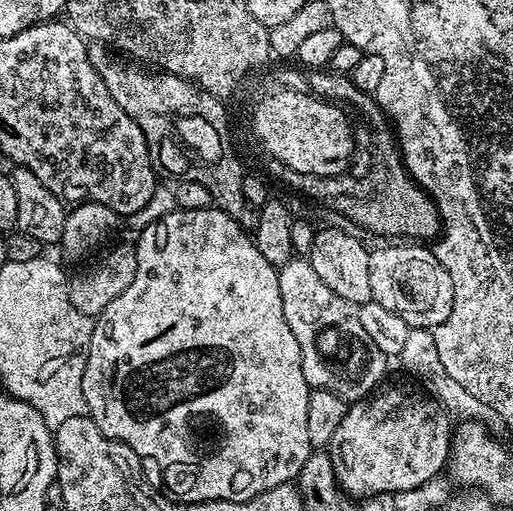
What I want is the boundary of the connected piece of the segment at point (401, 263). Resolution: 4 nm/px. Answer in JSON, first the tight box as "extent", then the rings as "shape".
{"extent":[368,244,454,331],"shape":[[[384,244],[368,255],[370,260],[370,292],[372,301],[398,312],[410,328],[416,326],[431,331],[446,316],[450,316],[454,304],[454,284],[450,284],[450,272],[442,268],[440,259],[424,244]]]}

